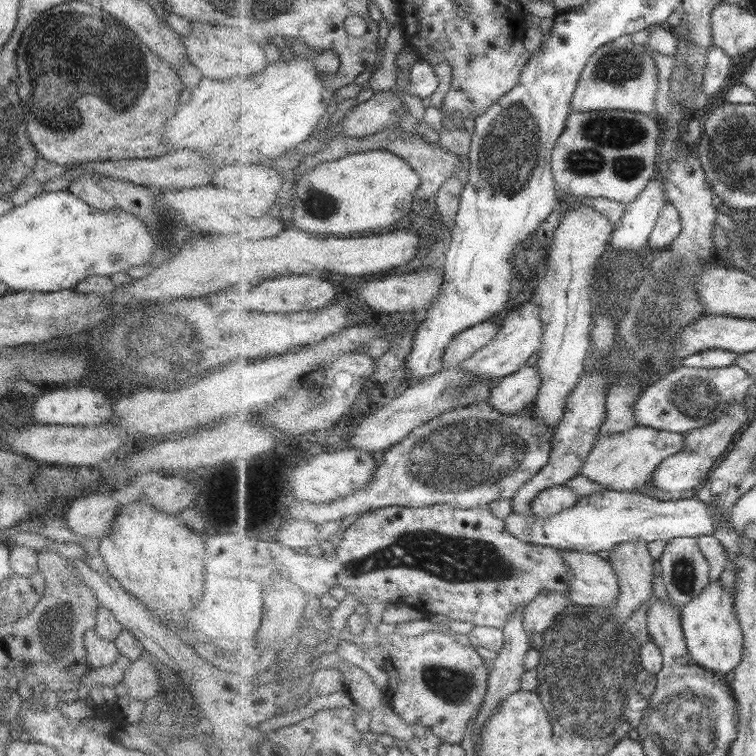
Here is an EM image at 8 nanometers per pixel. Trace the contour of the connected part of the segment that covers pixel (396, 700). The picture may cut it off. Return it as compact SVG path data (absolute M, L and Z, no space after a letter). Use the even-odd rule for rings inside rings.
M395 630L387 634L377 632L378 643L361 649L388 674L391 708L401 718L431 729L443 742L459 744L469 720L484 703L491 670L475 647L461 645L454 635L439 630L417 636L405 636Z

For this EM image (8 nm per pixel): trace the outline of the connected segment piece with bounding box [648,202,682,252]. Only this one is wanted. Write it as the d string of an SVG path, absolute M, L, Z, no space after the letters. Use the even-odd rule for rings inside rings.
M671 203L661 211L655 230L650 236L648 249L655 252L663 251L665 246L669 246L682 231L682 222L679 209Z

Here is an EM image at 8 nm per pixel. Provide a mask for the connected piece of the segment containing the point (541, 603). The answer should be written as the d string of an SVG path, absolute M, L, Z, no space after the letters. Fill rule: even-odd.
M543 589L541 596L537 596L524 610L524 627L528 634L543 634L551 626L553 620L560 612L570 605L569 600L561 592L549 592Z

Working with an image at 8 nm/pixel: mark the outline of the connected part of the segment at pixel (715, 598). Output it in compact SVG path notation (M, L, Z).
M721 579L710 583L698 597L680 607L684 633L694 661L718 673L729 674L735 670L744 655L744 630L736 613L734 596L723 586Z

